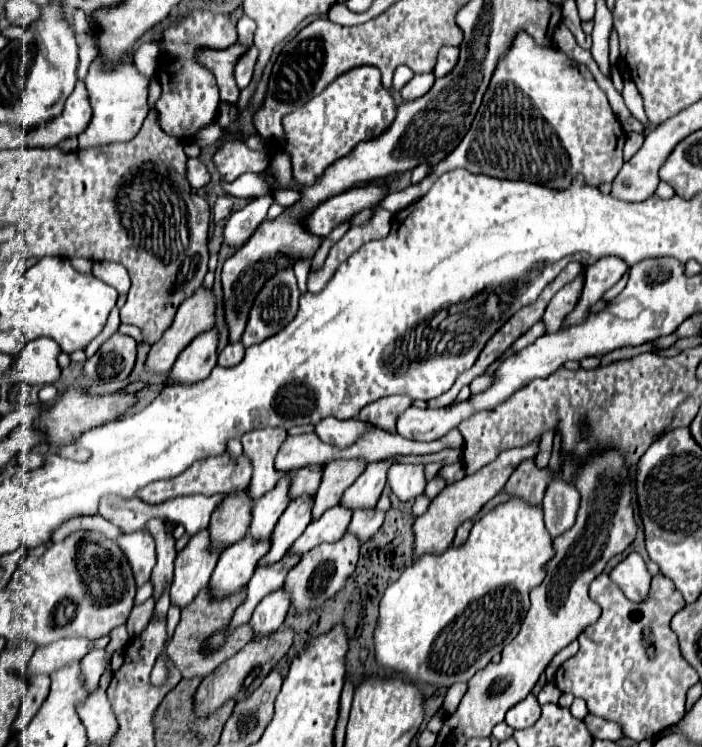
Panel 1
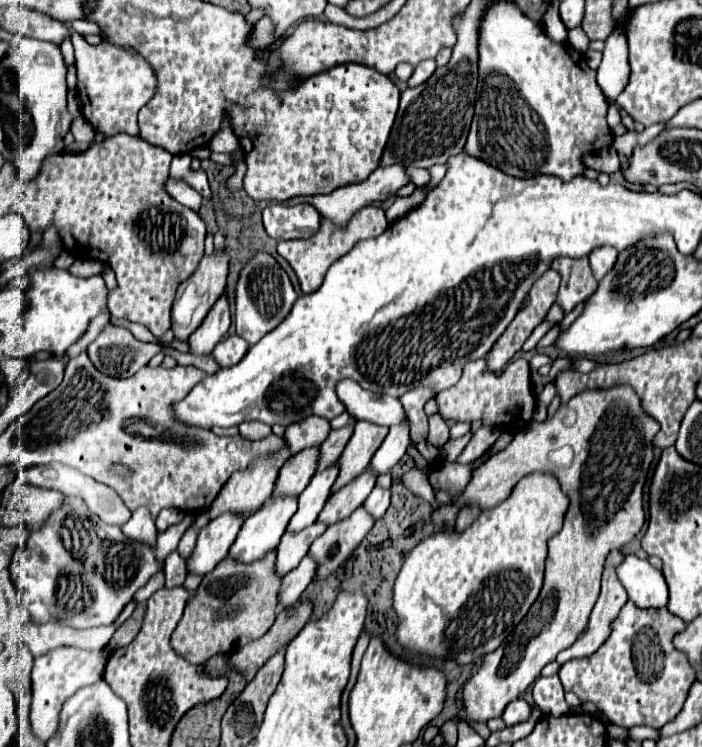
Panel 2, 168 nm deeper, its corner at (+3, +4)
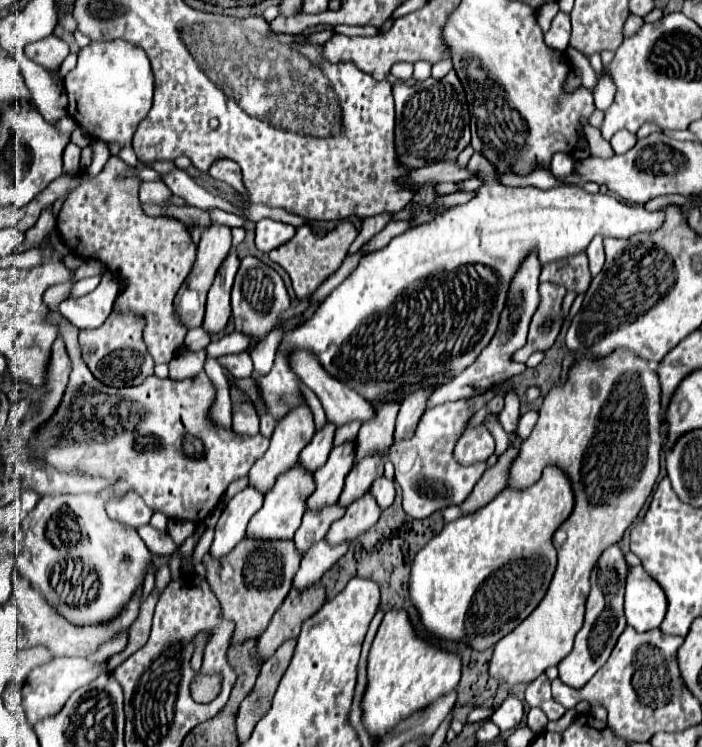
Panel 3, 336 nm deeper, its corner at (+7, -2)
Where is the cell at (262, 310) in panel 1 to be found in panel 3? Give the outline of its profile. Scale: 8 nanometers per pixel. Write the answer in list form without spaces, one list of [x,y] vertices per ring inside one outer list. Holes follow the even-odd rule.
[[[254,256],[242,258],[238,274],[234,278],[234,286],[232,286],[232,318],[234,318],[236,330],[252,334],[254,340],[260,342],[278,322],[278,314],[282,310],[288,310],[288,306],[290,306],[290,296],[286,292],[286,286],[280,274]]]

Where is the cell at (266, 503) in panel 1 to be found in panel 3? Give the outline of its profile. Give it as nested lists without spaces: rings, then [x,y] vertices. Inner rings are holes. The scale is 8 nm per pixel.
[[[326,422],[324,428],[316,430],[310,444],[300,452],[300,462],[308,470],[314,472],[326,462],[326,458],[328,458],[328,454],[332,450],[332,442],[334,442],[334,430],[336,430],[336,426],[332,422]]]

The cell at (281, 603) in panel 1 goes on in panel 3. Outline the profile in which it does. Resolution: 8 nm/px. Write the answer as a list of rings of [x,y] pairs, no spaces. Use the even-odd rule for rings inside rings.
[[[322,538],[314,546],[310,546],[310,550],[304,554],[300,570],[294,578],[294,586],[302,590],[302,586],[310,586],[310,584],[318,582],[324,576],[324,572],[328,568],[332,568],[346,554],[348,546],[350,546],[348,542],[330,546],[330,542],[326,542],[326,538]]]

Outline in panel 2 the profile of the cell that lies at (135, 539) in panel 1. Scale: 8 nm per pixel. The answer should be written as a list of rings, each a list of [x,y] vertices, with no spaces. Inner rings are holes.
[[[138,508],[132,512],[132,518],[120,526],[124,536],[130,538],[130,540],[138,540],[150,548],[156,546],[156,526],[154,526],[154,520],[150,518],[150,512],[146,508]]]

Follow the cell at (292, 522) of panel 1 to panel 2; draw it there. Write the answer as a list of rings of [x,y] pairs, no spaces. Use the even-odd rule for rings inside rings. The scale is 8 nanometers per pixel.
[[[332,466],[332,468],[312,476],[312,480],[304,488],[304,492],[298,496],[298,510],[292,516],[286,532],[298,532],[316,522],[316,516],[320,514],[324,502],[330,496],[330,488],[336,480],[336,474],[338,474],[338,468]]]

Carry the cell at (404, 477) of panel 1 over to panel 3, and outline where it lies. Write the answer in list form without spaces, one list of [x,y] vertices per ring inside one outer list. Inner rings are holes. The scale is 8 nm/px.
[[[546,466],[542,478],[524,488],[504,488],[484,508],[464,514],[444,524],[442,532],[432,538],[414,558],[410,576],[410,598],[420,612],[428,632],[442,640],[460,640],[474,650],[486,650],[526,620],[544,598],[556,570],[556,548],[552,534],[572,514],[574,492],[570,478],[558,466]]]

